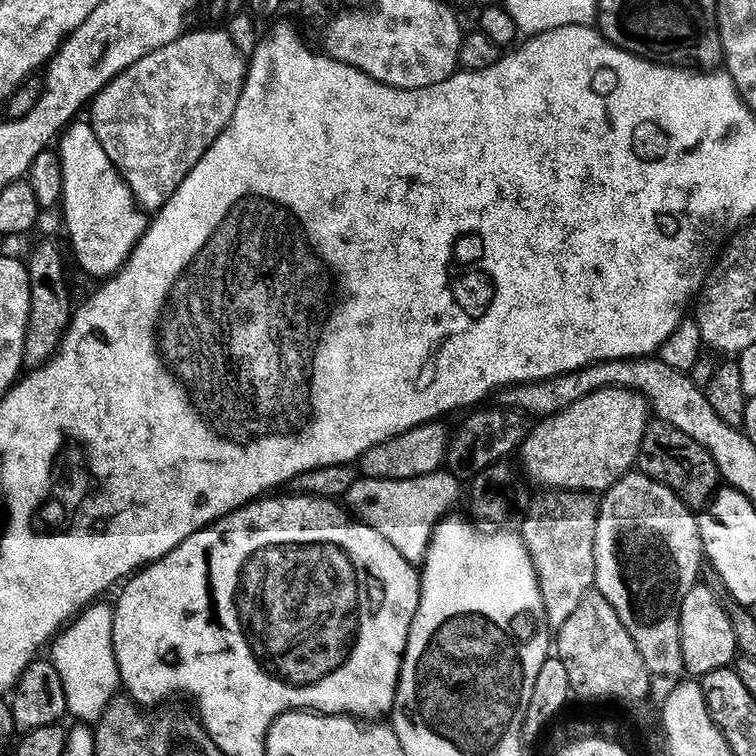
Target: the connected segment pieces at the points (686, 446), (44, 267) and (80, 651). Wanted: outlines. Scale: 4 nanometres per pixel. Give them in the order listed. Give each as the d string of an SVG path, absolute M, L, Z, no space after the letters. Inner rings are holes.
M656 422L649 427L644 436L644 445L640 448L638 468L643 475L678 493L693 510L699 509L698 506L703 500L711 501L718 488L718 471L711 454L694 438L679 432L669 424Z
M40 244L32 252L32 257L27 257L28 277L30 278L30 318L26 330L24 343L24 368L35 370L44 367L60 350L60 344L68 332L68 326L74 315L74 303L68 293L68 280L64 277L64 256L52 244Z
M97 602L84 609L75 621L61 631L51 645L51 663L56 665L66 690L68 716L77 716L89 726L100 721L108 703L115 700L121 687L120 668L114 654L114 618L111 603ZM117 688L117 689L116 689Z

